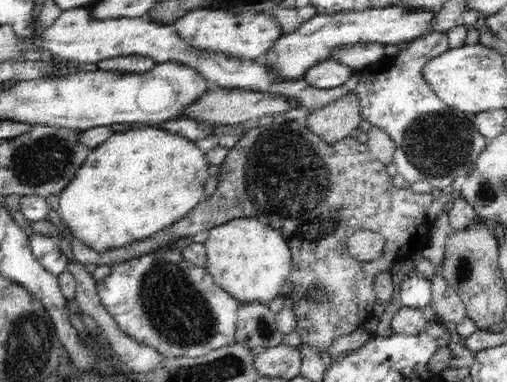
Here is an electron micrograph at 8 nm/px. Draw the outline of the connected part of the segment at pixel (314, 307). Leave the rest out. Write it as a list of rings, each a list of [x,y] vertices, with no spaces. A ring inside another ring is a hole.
[[[270,120],[261,124],[252,125],[241,138],[238,144],[226,151],[227,158],[220,166],[220,180],[217,180],[218,188],[208,200],[200,202],[198,206],[190,210],[188,216],[168,226],[164,230],[145,238],[134,241],[129,245],[110,249],[104,253],[88,248],[78,241],[70,233],[70,244],[73,248],[73,256],[76,262],[87,264],[110,264],[121,263],[130,258],[157,251],[170,242],[180,238],[194,236],[202,230],[210,230],[214,227],[226,224],[235,218],[254,217],[261,223],[272,225],[284,234],[292,246],[292,267],[289,282],[292,282],[293,311],[297,316],[296,332],[303,340],[303,344],[309,344],[320,351],[328,351],[330,345],[339,337],[354,332],[360,327],[368,316],[373,314],[373,306],[377,301],[374,288],[374,278],[382,271],[390,271],[392,264],[400,254],[407,254],[410,258],[425,249],[429,225],[428,209],[431,207],[434,197],[430,194],[416,194],[411,188],[396,188],[392,184],[392,177],[386,172],[387,166],[382,162],[373,160],[369,154],[367,144],[362,144],[355,137],[347,137],[336,143],[326,143],[308,130],[304,122],[288,120]],[[288,218],[298,218],[298,224],[284,226]],[[356,230],[372,230],[378,232],[385,240],[383,253],[372,261],[358,261],[352,259],[350,252],[346,250],[348,238]],[[311,288],[322,289],[326,295],[324,302],[317,302],[307,298],[307,292]]]

